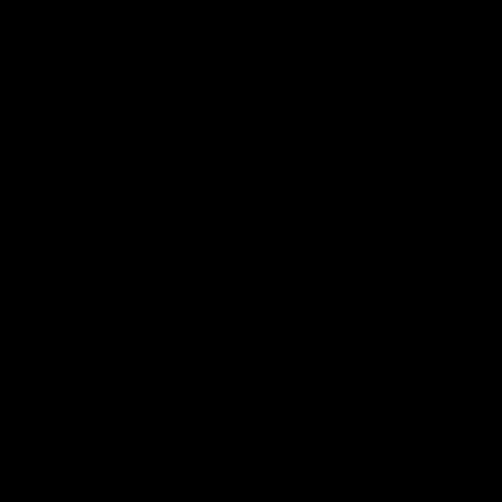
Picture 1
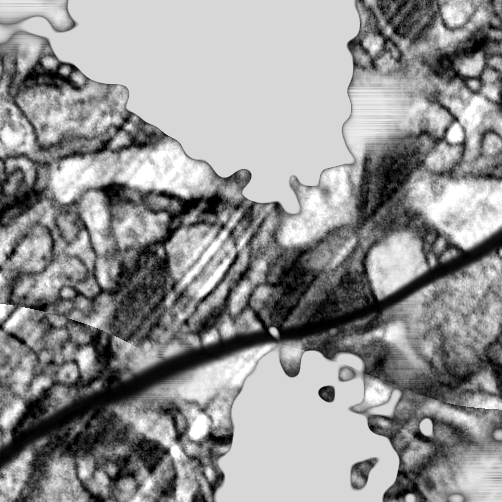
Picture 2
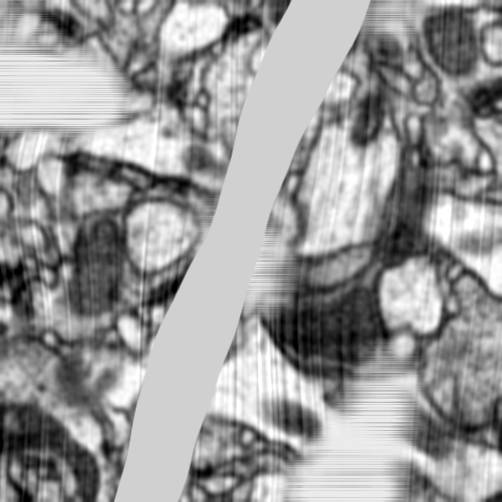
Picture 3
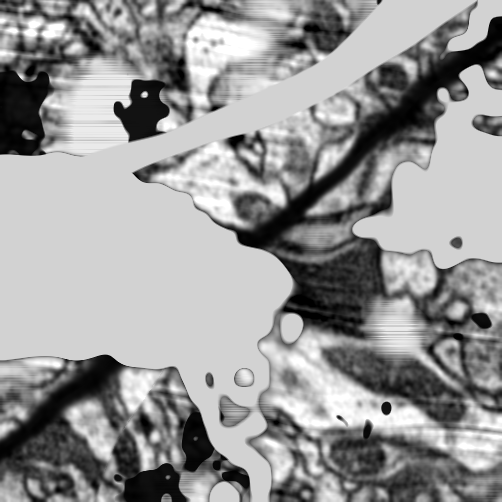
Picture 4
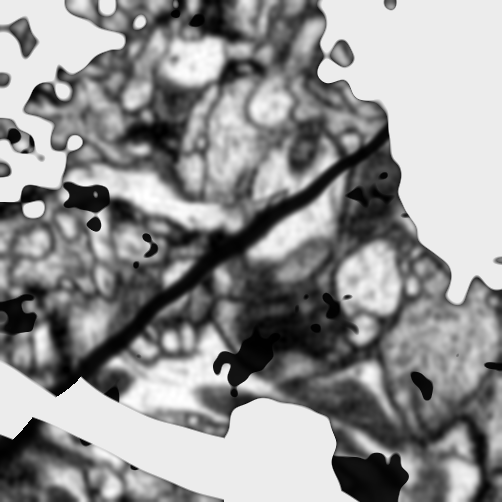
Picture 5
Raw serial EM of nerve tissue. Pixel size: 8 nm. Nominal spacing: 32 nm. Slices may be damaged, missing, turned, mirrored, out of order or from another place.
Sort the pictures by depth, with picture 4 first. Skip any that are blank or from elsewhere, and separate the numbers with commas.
4, 3, 2, 5

